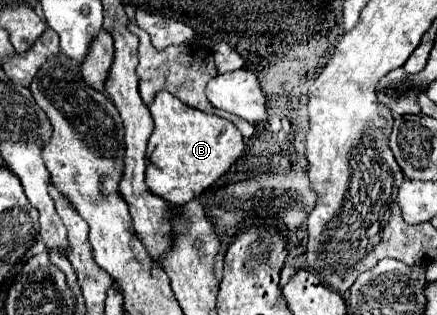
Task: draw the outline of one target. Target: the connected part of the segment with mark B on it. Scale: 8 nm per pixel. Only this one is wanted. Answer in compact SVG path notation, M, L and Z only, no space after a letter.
M167 91L155 97L149 111L155 129L147 145L147 187L173 205L183 205L201 195L229 171L245 149L243 135L231 121L189 107Z

